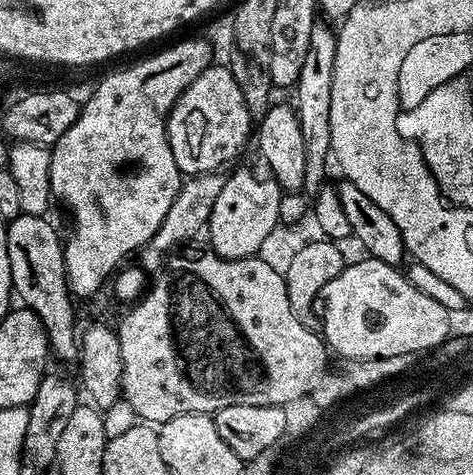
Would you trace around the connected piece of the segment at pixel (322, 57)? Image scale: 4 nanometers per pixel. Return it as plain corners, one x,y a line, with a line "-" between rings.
318,19
310,31
310,49
306,51
305,64
296,82
294,106
305,142
305,180
302,193
315,198
327,184
326,171
330,167
332,134
330,133
330,104
333,88
334,56
337,52
336,31
325,20

